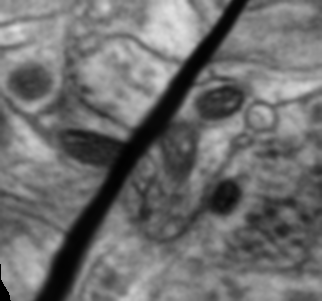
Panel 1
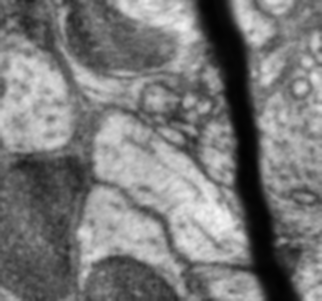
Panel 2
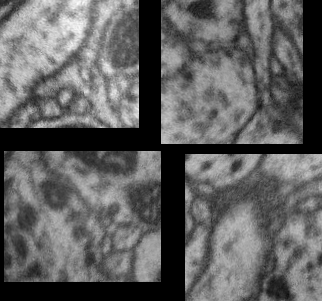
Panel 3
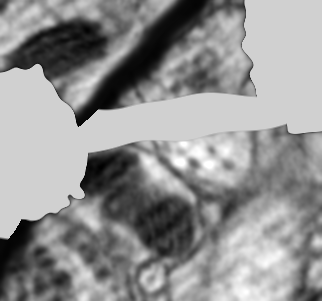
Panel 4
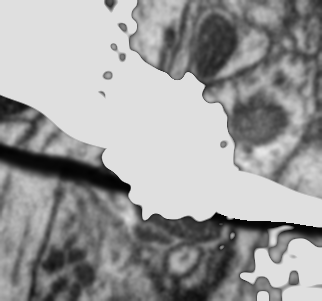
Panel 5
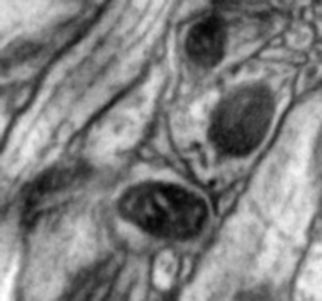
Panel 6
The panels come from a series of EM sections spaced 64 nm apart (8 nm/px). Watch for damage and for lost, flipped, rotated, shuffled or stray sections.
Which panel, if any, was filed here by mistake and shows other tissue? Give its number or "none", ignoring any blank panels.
2

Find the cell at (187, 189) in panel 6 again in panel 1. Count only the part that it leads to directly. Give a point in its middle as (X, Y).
(193, 130)

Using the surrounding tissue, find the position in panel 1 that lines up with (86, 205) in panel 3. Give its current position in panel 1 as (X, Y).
(229, 164)

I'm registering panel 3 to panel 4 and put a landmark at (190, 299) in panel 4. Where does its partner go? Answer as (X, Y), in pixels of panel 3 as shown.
(155, 262)

